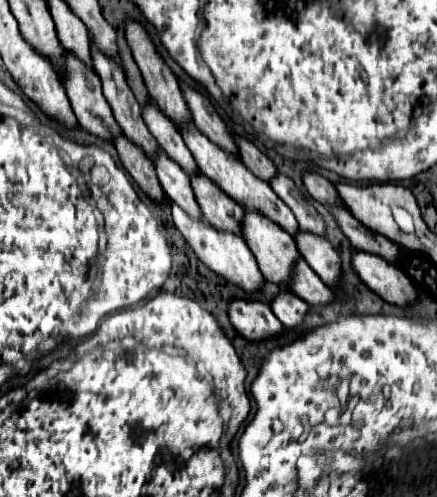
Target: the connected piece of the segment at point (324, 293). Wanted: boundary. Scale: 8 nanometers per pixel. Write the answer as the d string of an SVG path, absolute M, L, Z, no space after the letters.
M299 259L297 261L297 267L295 267L295 273L293 273L293 281L289 285L289 289L305 299L309 305L319 305L319 307L325 307L325 303L333 303L335 299L335 293L333 289L329 289L317 275L315 271L305 263L305 259Z

